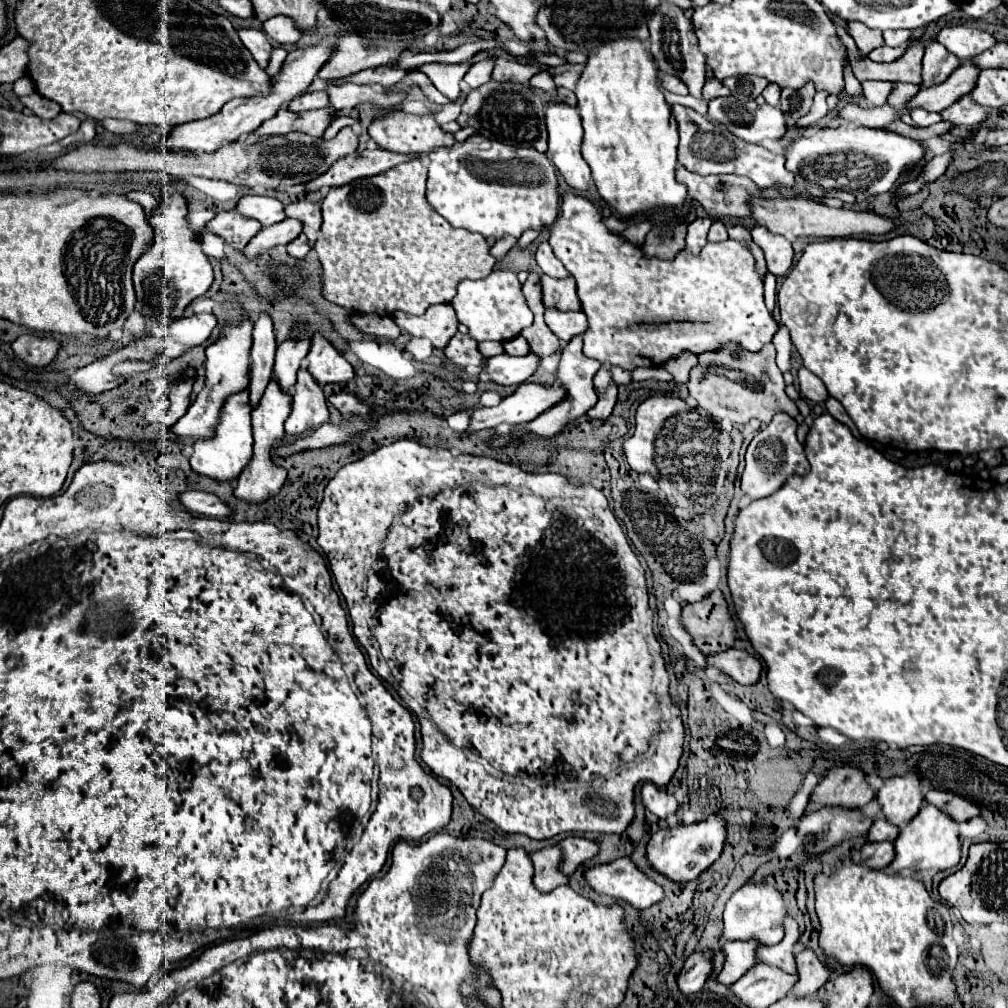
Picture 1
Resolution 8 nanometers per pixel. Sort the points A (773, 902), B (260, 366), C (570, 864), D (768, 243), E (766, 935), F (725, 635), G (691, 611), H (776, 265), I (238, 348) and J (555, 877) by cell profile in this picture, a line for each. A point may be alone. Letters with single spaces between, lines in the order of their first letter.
A E
B
C
D H
F G
I
J

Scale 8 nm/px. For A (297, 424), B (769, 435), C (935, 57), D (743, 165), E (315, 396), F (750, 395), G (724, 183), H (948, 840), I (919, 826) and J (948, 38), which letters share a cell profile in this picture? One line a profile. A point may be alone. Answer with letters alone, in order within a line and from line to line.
A E
B
C
D
F
G
H I
J

